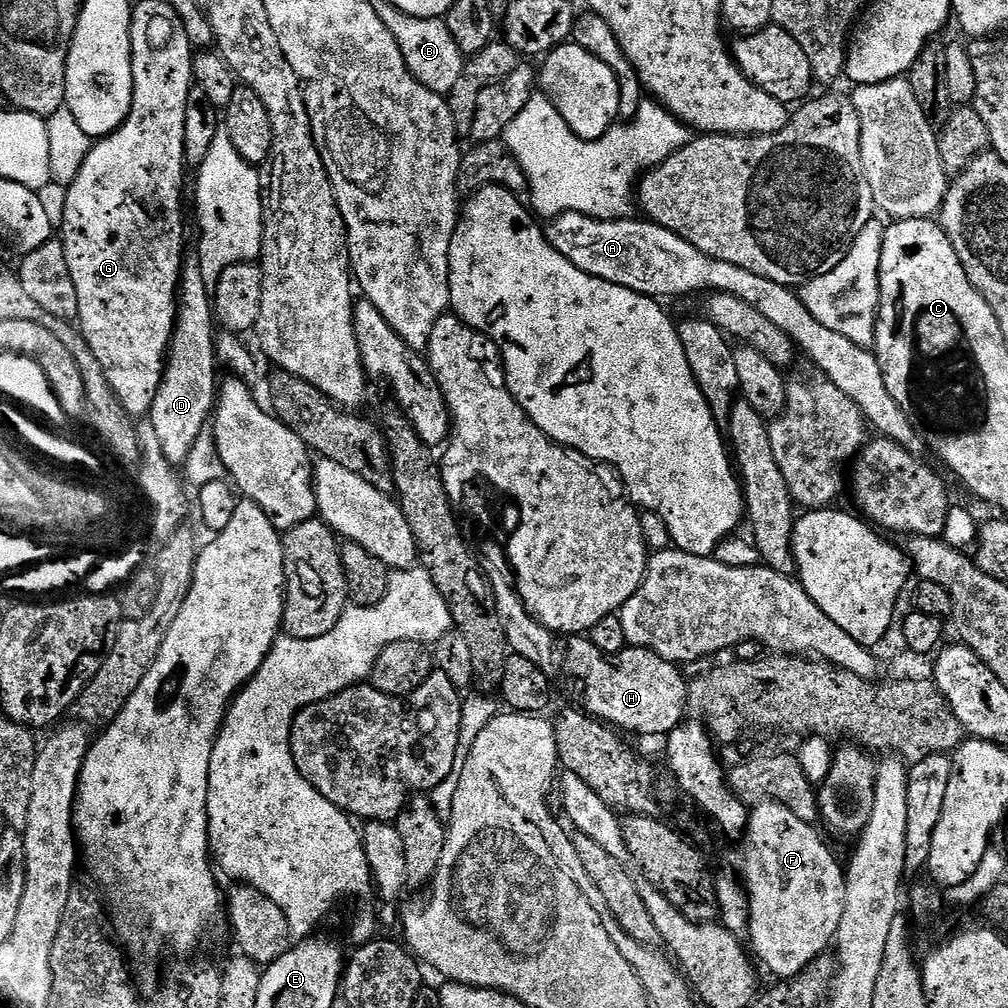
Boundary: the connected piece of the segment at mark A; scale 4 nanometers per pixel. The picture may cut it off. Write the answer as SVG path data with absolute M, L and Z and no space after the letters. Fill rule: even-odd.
M563 212L561 216L553 216L547 221L546 238L550 242L550 246L554 246L554 250L558 250L558 254L562 254L562 258L569 260L578 270L582 270L594 278L614 282L614 286L626 286L626 290L634 290L643 296L653 298L688 296L691 292L708 288L706 291L709 293L725 292L726 294L734 294L734 298L742 298L742 302L754 306L754 310L758 310L758 314L766 314L766 318L770 318L770 322L774 322L774 326L778 326L778 330L786 333L797 349L801 353L805 352L816 363L813 365L823 372L830 382L834 382L834 386L838 386L838 390L842 390L842 394L846 394L846 398L850 398L860 407L865 421L871 427L873 424L879 435L885 436L887 440L898 442L911 452L920 454L925 451L926 445L917 428L912 425L912 420L898 406L898 402L894 402L894 398L890 398L890 390L886 390L886 382L882 378L882 370L880 363L876 361L875 351L850 342L850 338L846 338L846 334L834 334L834 330L826 330L826 326L822 326L822 322L818 322L818 318L814 318L814 314L810 314L810 310L806 310L803 299L797 293L796 296L792 293L795 291L789 285L770 282L770 278L762 278L762 274L750 274L750 270L742 270L742 266L730 266L730 262L710 258L706 254L702 254L702 250L690 246L690 242L686 242L686 238L678 238L678 234L652 223L647 218L636 219L596 220L586 214Z

